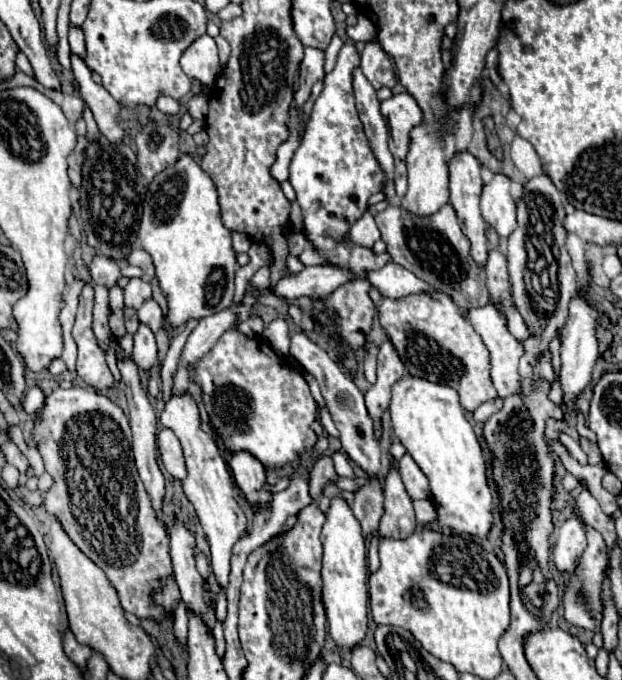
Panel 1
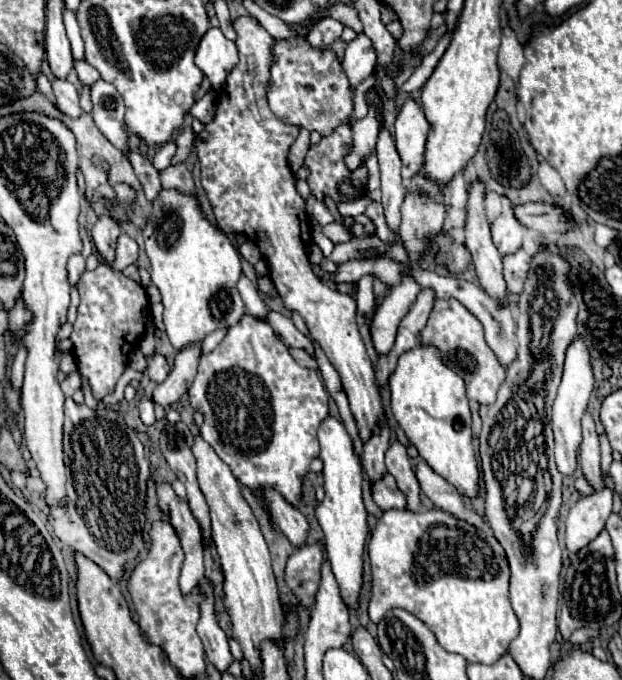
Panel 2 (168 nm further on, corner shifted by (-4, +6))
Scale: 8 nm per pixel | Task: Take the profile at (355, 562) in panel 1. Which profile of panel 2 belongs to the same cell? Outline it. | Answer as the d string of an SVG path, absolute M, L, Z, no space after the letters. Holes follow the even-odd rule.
M327 416L317 432L323 460L323 488L325 488L325 500L317 506L315 516L325 532L325 550L327 560L331 562L333 574L337 578L337 584L341 588L341 596L347 606L357 606L357 594L361 590L361 574L363 574L363 548L367 540L367 510L363 506L361 498L361 484L363 484L363 470L361 460L353 450L353 438L345 430L343 422Z

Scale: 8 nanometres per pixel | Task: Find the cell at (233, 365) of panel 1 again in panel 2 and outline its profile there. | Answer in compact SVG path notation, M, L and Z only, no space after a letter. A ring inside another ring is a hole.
M247 314L227 330L213 352L199 360L189 402L205 418L199 436L231 468L239 484L255 494L265 512L269 502L263 490L279 492L297 508L309 464L319 456L317 428L329 414L329 394L317 370L299 366L273 328Z

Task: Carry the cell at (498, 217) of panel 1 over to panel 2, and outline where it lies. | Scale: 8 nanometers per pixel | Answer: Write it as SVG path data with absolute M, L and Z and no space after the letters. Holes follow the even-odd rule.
M501 196L501 202L503 202L503 212L491 224L491 236L493 236L493 244L497 246L501 256L507 256L507 254L515 254L521 248L521 242L523 242L527 228L523 228L515 220L511 202L505 196Z

